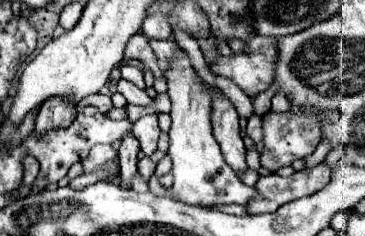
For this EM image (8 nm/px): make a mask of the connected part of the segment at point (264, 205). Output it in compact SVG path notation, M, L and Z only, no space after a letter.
M325 163L307 171L296 171L291 177L279 176L276 173L259 177L255 185L259 189L259 195L247 205L247 211L251 215L273 213L285 203L317 193L329 183L329 179L331 169Z

